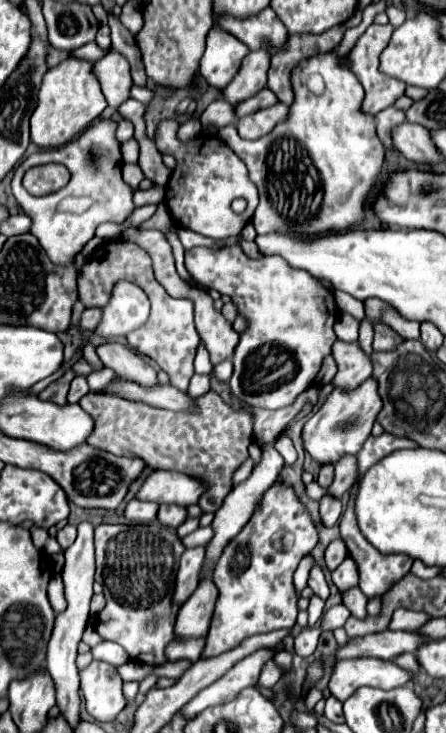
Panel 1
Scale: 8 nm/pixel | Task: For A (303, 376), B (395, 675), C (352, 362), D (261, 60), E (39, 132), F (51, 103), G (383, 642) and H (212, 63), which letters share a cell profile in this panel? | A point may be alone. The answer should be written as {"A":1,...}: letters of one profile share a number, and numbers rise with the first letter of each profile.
{"A":1,"B":2,"C":3,"D":4,"E":5,"F":5,"G":6,"H":7}

